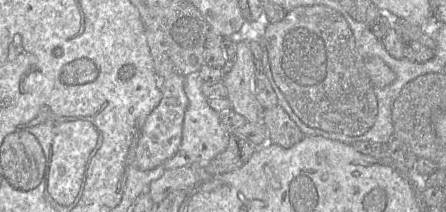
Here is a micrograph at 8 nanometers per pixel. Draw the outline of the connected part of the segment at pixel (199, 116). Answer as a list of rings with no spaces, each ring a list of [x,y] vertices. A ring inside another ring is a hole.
[[[198,72],[185,76],[184,87],[188,106],[184,114],[182,141],[178,151],[162,165],[166,170],[184,166],[203,166],[228,146],[230,135],[221,126],[219,113],[209,106],[207,97],[203,95],[201,91],[203,82]]]

